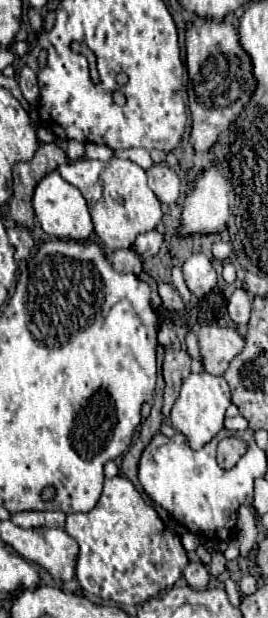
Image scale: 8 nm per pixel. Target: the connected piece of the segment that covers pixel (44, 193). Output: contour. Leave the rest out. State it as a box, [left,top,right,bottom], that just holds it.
[32,172,94,240]

